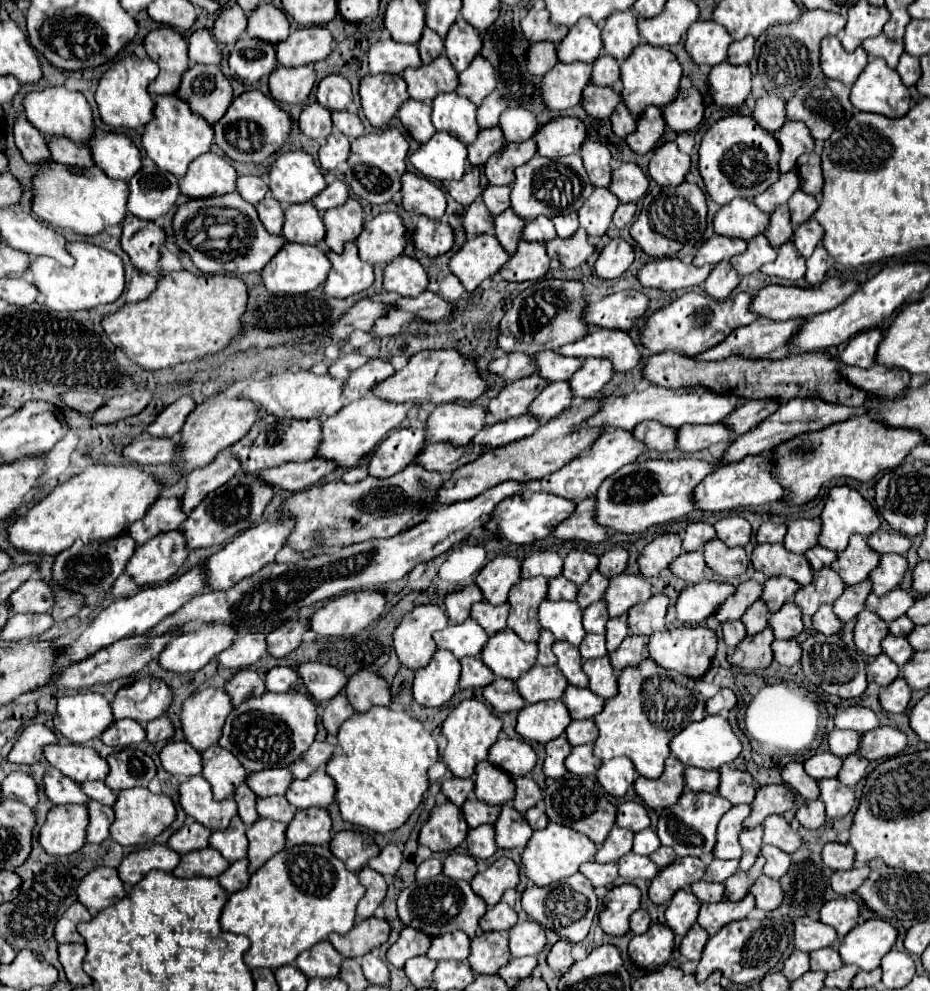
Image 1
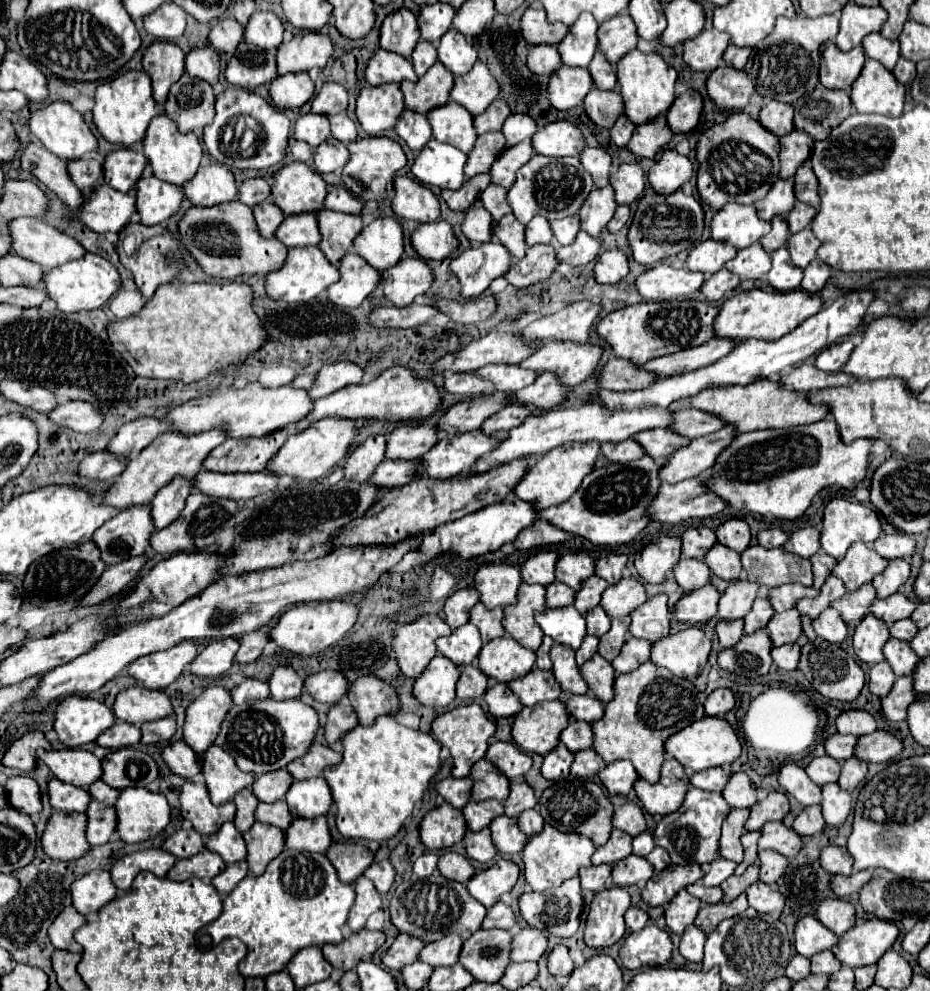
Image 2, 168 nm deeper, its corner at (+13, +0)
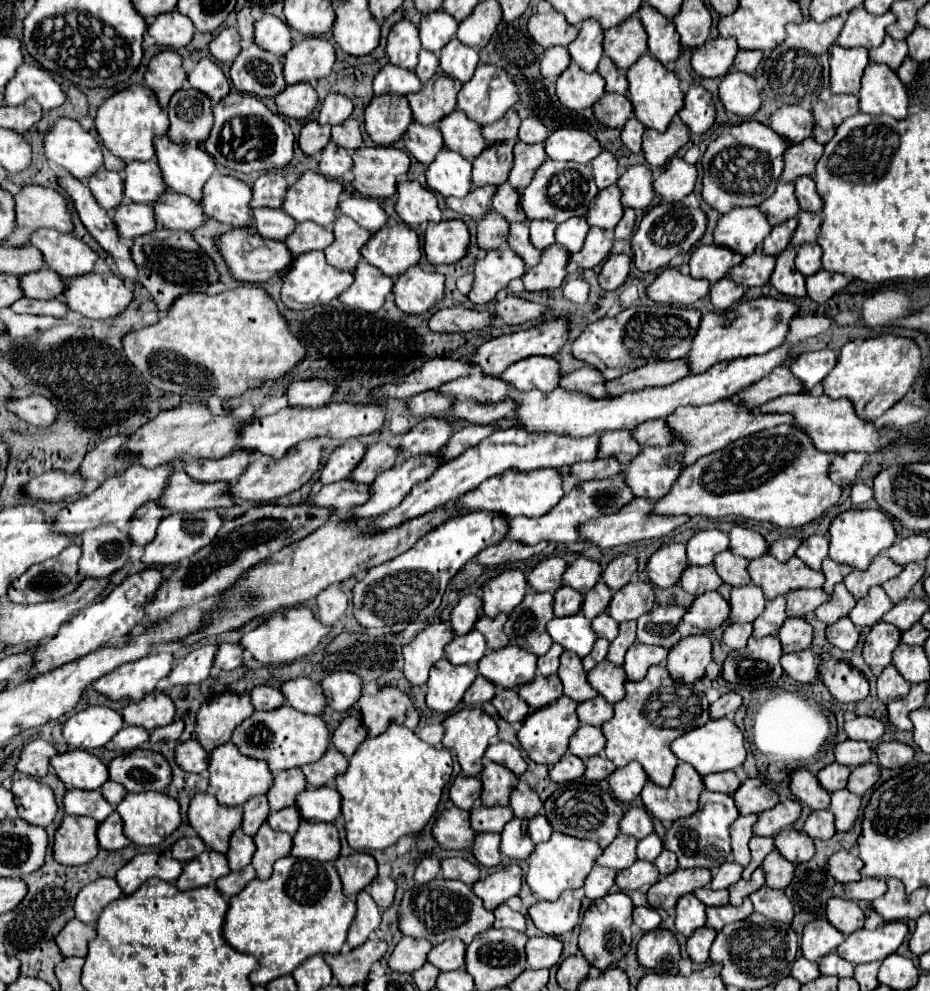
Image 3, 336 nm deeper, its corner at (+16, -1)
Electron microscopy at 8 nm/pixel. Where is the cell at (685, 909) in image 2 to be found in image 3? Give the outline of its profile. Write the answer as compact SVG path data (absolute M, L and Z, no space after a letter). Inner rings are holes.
M682 895L676 905L676 919L674 919L676 931L682 933L684 937L690 937L694 929L704 925L706 919L704 909L706 907L694 895Z

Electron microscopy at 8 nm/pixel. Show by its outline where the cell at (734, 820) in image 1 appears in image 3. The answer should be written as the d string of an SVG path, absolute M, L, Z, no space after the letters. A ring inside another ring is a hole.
M740 815L732 825L730 825L730 837L732 837L732 855L734 861L742 867L750 863L750 851L748 851L748 841L752 837L752 825L756 823L756 815Z

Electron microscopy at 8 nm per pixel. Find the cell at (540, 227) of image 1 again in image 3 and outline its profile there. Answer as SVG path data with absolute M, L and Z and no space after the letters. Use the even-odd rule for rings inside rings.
M540 219L540 221L532 221L530 223L530 241L534 247L544 249L548 245L554 243L554 229L556 223L548 221L548 219Z

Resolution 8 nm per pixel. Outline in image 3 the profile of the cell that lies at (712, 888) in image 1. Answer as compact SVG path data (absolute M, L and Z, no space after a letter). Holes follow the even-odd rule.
M702 887L700 891L694 891L694 895L704 903L704 905L726 905L728 903L728 891L712 891L710 887Z

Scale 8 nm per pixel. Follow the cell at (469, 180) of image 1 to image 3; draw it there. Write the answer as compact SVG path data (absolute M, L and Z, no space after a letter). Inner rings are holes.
M494 185L476 187L476 189L472 189L466 197L462 197L462 199L452 199L452 197L448 197L448 199L446 199L446 205L448 205L452 211L460 213L460 215L470 215L470 217L474 217L474 219L480 219L480 217L484 217L484 213L490 209L490 197L494 195L494 191L496 191Z

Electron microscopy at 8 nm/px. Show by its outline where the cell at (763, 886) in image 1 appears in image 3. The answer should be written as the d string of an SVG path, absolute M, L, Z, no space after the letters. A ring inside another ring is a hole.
M762 885L760 891L750 895L752 903L754 903L754 911L762 913L768 919L780 921L780 923L790 923L792 921L792 903L786 899L784 891L776 891L770 889L768 885Z

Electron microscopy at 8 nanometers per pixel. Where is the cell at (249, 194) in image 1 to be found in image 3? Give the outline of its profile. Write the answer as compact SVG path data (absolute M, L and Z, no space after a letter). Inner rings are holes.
M280 173L260 175L252 185L250 207L252 209L256 209L256 207L280 207L286 187L288 185Z

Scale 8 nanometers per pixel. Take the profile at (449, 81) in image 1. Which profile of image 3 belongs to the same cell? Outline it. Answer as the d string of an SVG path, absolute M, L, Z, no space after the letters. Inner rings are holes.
M438 71L428 83L424 83L422 91L408 93L406 99L410 103L414 121L422 125L434 125L444 115L452 113L456 107L456 95L460 87L462 83L456 81L456 77Z

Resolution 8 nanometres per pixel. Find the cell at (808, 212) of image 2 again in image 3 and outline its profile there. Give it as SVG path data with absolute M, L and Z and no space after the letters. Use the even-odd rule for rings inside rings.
M800 211L798 215L798 227L792 235L792 245L798 247L800 243L806 243L806 241L816 241L818 237L818 231L820 231L820 215L818 213L808 213L808 211Z

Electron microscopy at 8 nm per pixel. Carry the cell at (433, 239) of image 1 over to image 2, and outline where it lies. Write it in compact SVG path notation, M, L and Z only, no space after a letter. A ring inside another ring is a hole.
M443 220L419 224L411 236L411 244L423 260L445 260L459 248L453 226Z

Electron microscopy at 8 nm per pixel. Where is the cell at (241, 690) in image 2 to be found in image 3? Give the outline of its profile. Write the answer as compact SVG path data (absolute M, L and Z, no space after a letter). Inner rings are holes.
M266 685L254 687L250 691L250 699L256 711L270 711L284 703L284 697L280 695L280 691L276 687L266 687Z

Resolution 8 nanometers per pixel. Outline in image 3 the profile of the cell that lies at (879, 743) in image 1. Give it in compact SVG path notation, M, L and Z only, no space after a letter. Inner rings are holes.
M884 741L884 743L878 743L874 747L874 753L876 753L876 759L878 759L880 767L888 767L888 769L904 767L914 757L912 747L900 743L900 741Z

